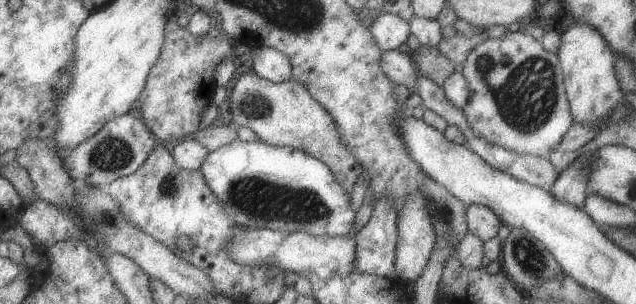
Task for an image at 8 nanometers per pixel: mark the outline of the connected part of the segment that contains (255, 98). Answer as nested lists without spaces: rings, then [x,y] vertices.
[[[256,72],[243,73],[228,93],[233,124],[250,128],[265,143],[308,153],[322,161],[351,194],[361,176],[360,163],[346,148],[330,114],[298,81],[275,83]]]

